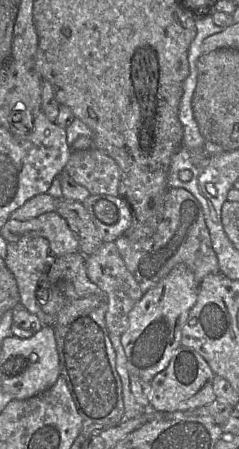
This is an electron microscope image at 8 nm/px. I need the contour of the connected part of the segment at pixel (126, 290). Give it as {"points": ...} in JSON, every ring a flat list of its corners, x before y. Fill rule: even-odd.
{"points":[[114,242,103,243,92,255,86,257,89,280,107,296,105,323,108,333,121,336,128,328,128,315,143,295,137,281,126,268]]}

